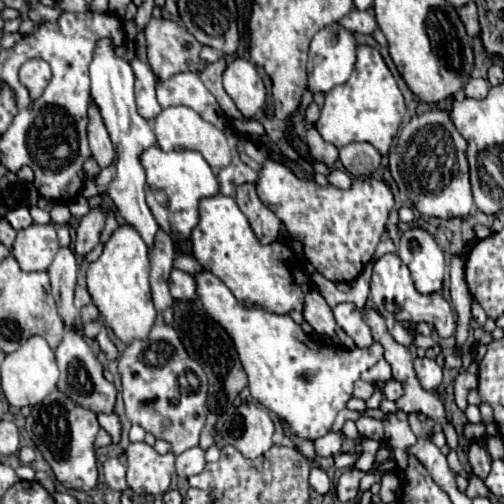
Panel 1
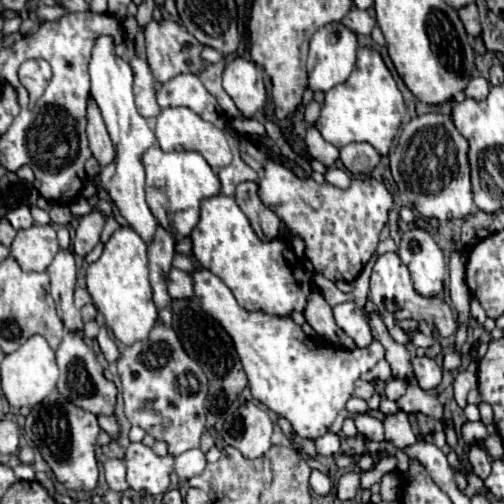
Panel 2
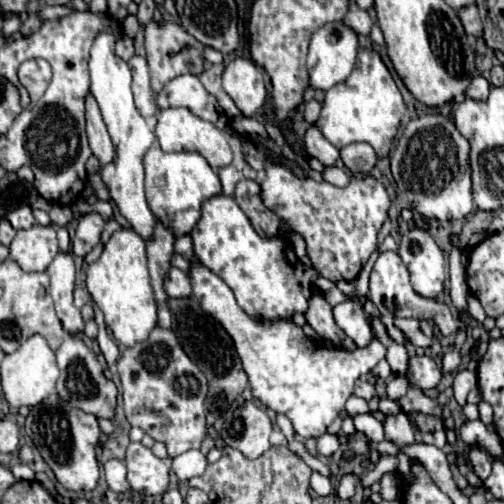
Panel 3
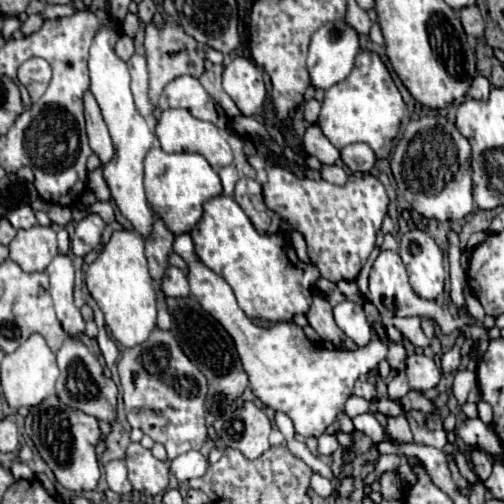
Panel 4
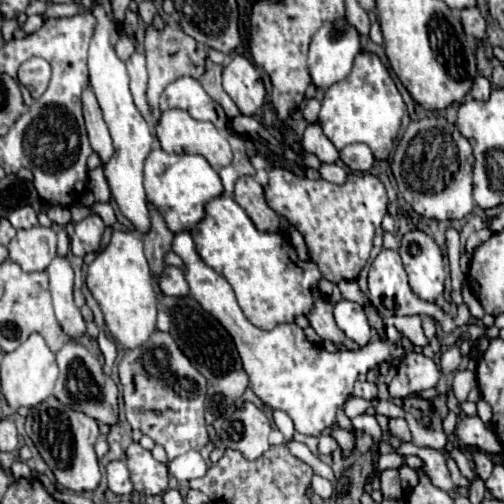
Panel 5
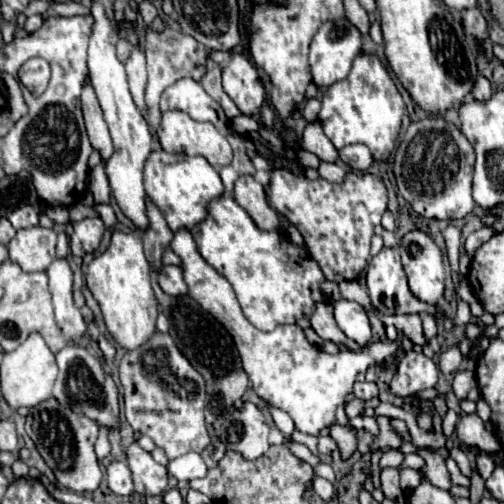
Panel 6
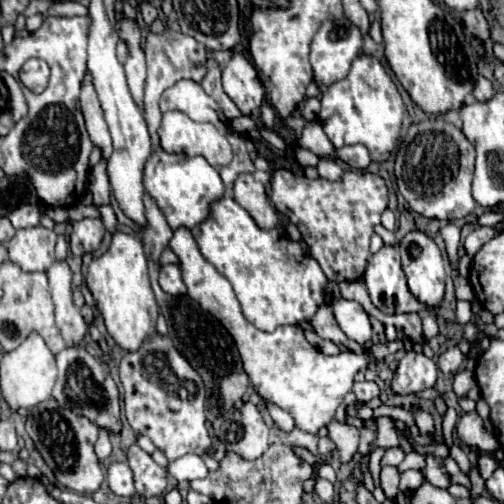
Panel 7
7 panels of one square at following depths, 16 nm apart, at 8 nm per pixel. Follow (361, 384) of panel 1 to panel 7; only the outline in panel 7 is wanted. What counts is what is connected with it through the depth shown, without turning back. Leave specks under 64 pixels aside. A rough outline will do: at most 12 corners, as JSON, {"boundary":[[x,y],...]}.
{"boundary":[[356,382],[358,402],[368,404],[380,394],[376,382]]}

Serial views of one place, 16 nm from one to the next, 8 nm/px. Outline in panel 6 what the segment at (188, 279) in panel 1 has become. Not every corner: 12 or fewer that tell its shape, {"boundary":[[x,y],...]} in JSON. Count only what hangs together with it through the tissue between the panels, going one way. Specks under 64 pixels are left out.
{"boundary":[[178,266],[160,270],[160,288],[170,296],[188,294]]}

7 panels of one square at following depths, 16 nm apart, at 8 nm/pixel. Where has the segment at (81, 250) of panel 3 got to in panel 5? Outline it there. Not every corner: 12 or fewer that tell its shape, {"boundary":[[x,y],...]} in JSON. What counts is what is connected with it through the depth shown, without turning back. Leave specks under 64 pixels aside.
{"boundary":[[88,216],[74,224],[70,248],[84,256],[100,246],[104,222]]}

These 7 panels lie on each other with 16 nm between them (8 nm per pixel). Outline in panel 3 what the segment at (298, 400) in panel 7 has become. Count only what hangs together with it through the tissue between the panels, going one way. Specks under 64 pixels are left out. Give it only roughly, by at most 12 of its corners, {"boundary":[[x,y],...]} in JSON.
{"boundary":[[196,260],[192,294],[232,336],[252,394],[322,436],[356,378],[385,359],[376,338],[328,350],[292,320],[248,316]]}

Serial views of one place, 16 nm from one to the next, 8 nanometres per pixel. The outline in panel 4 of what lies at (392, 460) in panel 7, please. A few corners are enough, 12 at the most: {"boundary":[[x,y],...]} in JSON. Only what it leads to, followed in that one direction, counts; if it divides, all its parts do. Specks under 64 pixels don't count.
{"boundary":[[398,454],[380,456],[373,472],[365,477],[364,485],[380,479],[386,470],[400,466]]}

